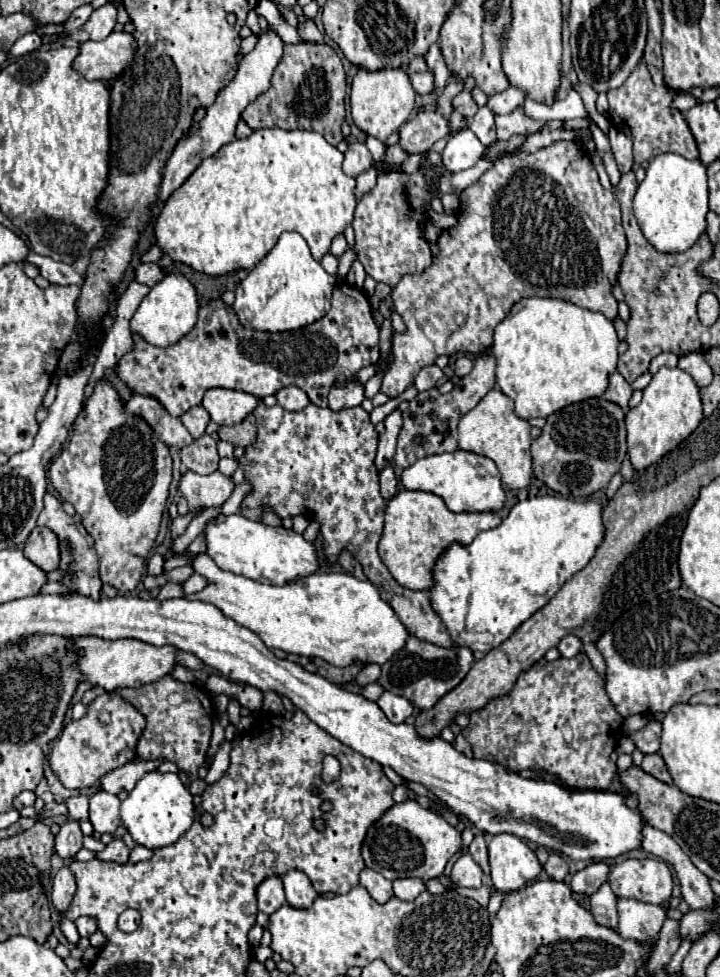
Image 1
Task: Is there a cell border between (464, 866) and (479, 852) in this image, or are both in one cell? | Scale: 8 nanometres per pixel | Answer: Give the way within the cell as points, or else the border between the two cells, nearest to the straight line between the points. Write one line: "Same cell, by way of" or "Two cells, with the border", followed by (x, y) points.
Two cells, with the border (468, 852), (476, 861), (476, 864), (478, 864), (478, 866), (480, 866), (480, 868), (482, 869), (482, 872), (485, 874), (485, 878)

